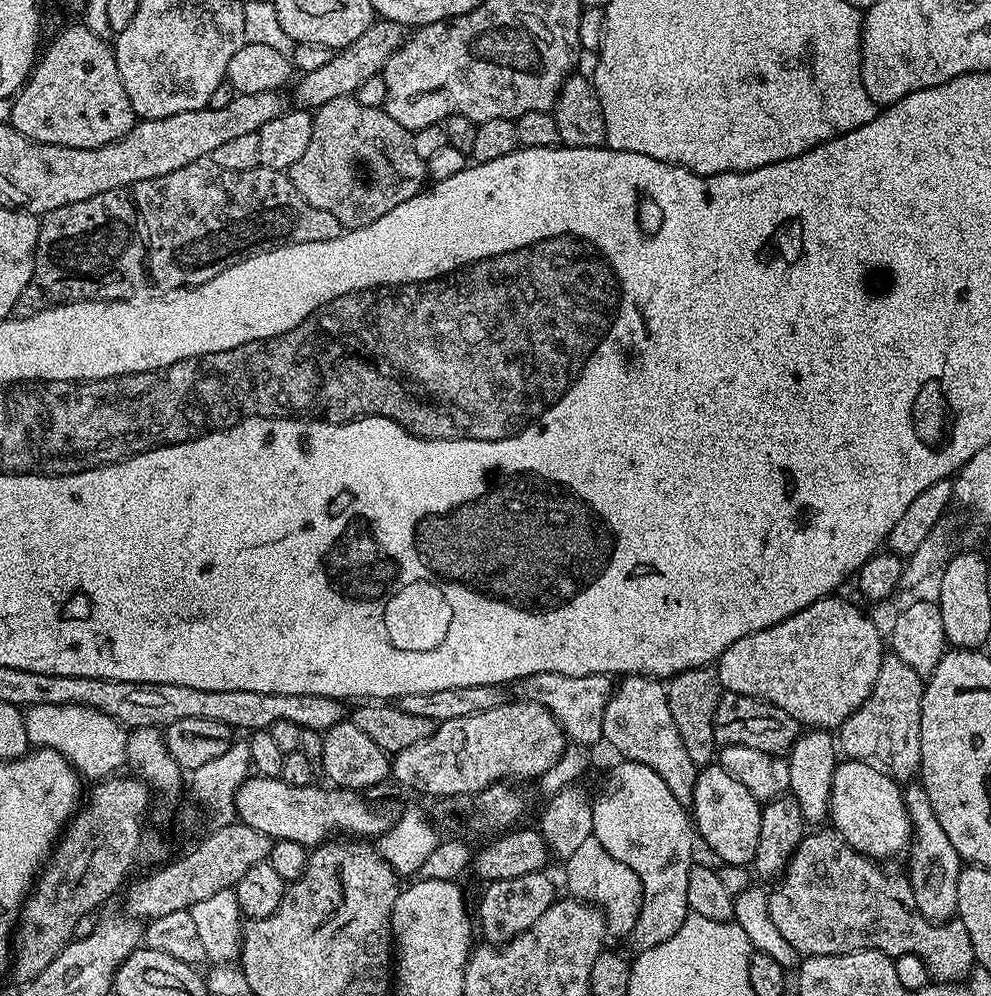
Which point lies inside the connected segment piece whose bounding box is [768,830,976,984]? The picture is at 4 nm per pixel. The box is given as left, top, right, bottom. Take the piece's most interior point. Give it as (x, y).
(830, 899)

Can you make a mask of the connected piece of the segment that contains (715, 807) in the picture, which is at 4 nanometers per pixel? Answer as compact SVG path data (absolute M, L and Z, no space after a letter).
M711 762L699 769L696 774L696 781L694 782L694 786L692 787L692 802L690 805L690 816L694 821L695 831L698 833L699 839L700 836L704 839L704 844L709 848L710 851L713 852L714 855L717 856L719 863L721 865L732 865L734 867L745 867L751 865L756 858L756 851L758 850L758 834L762 830L762 818L760 817L760 810L762 804L761 801L756 800L754 798L754 794L750 794L750 790L746 790L746 786L742 786L742 782L737 782L732 775L726 774L726 770L722 770L722 766L719 762Z

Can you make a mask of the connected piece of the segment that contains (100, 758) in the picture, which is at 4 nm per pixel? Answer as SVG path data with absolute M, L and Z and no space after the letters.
M29 704L23 709L26 738L33 749L52 748L72 763L81 777L99 782L125 767L128 732L110 714L89 704Z

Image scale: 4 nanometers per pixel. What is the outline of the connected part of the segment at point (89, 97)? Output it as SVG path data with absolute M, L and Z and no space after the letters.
M76 22L62 29L53 38L52 45L46 48L37 59L32 75L11 101L12 127L34 142L71 148L97 148L122 139L132 129L132 125L137 123L138 117L130 106L126 86L122 86L113 45L105 37L84 27L83 23Z

